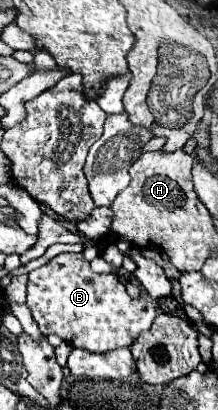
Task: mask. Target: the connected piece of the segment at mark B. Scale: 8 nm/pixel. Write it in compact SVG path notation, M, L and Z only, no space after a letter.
M59 254L45 266L29 272L27 304L41 334L57 334L73 348L109 352L131 346L157 316L157 302L131 298L115 274L95 274L81 254Z

